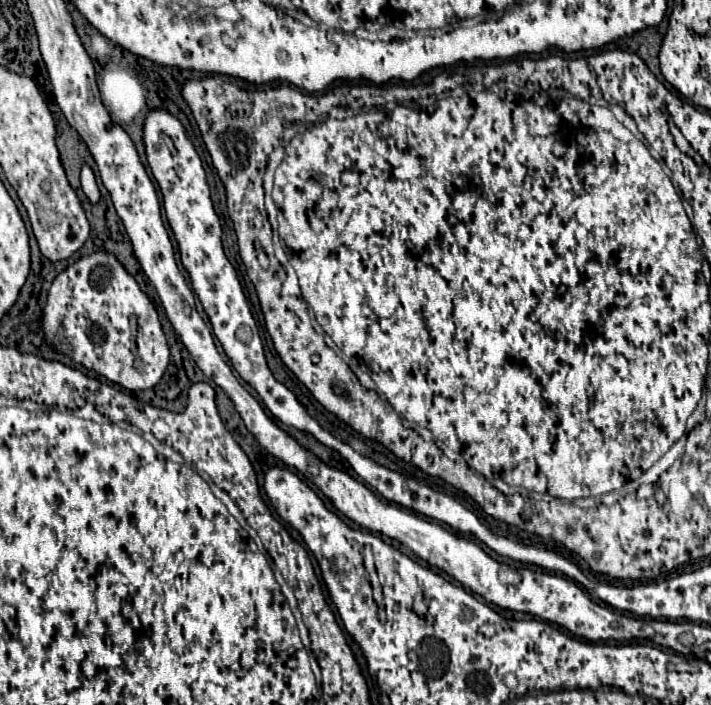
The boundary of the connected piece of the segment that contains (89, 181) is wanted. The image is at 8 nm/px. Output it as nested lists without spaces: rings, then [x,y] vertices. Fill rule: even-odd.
[[[88,166],[82,168],[80,180],[82,180],[82,190],[84,190],[84,194],[88,196],[88,200],[90,200],[92,204],[96,204],[96,202],[100,200],[100,190],[98,190],[96,178],[94,178],[94,174],[92,174],[92,170],[90,170]]]

